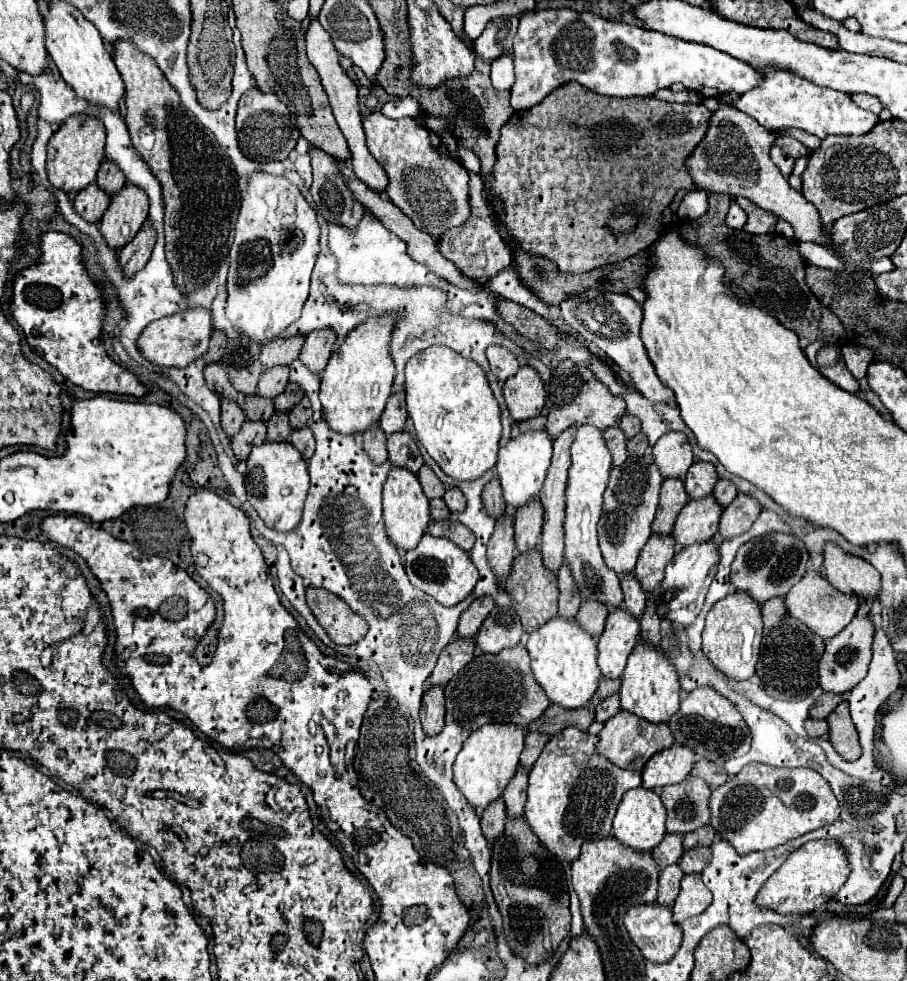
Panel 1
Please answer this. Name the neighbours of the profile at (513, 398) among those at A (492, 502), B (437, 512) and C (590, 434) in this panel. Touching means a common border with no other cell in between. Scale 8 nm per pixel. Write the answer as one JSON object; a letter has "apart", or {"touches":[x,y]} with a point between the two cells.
{"A":"apart","B":"apart","C":"apart"}

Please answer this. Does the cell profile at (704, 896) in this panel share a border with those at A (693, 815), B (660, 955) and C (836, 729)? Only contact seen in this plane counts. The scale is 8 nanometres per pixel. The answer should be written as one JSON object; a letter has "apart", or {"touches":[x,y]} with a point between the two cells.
{"A":"apart","B":{"touches":[672,917]},"C":"apart"}

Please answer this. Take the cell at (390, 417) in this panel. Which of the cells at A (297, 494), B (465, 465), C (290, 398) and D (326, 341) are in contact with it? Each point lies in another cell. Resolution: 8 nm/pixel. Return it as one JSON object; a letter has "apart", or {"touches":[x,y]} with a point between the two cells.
{"A":"apart","B":{"touches":[405,403]},"C":"apart","D":"apart"}

